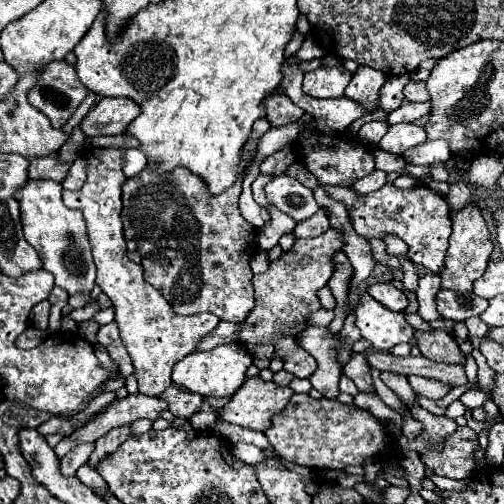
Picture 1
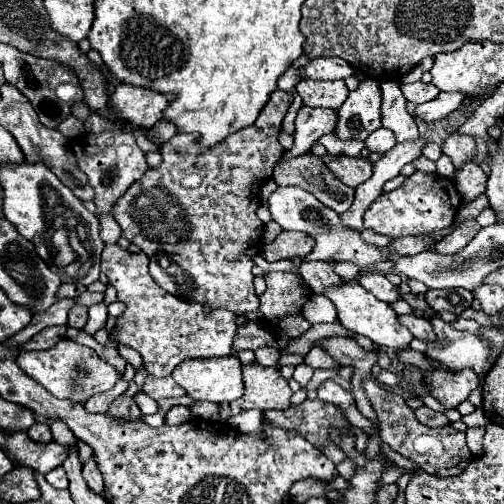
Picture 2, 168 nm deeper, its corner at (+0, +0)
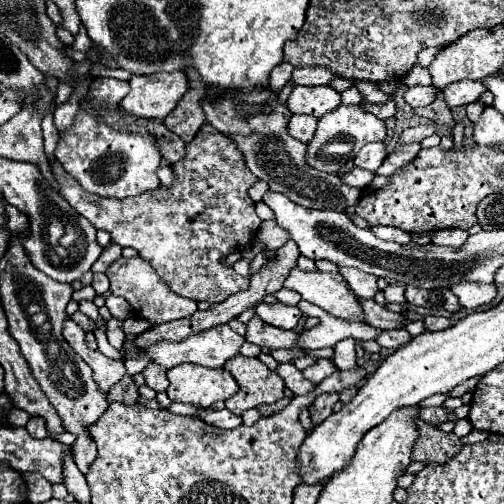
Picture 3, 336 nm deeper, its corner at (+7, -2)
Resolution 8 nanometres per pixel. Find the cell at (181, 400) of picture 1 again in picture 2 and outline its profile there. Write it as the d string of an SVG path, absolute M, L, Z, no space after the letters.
M147 376L145 378L145 384L143 384L143 392L155 400L161 400L161 398L177 398L177 396L185 396L183 388L175 384L175 380L169 376L169 378L151 378Z

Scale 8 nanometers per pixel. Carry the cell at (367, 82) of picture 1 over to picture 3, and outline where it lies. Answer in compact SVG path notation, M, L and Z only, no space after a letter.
M340 104L336 110L328 112L324 118L318 120L318 130L308 144L308 162L316 170L336 174L350 158L354 158L360 152L364 144L378 142L384 138L386 138L386 126L380 118L366 112L360 104L348 104L348 106Z

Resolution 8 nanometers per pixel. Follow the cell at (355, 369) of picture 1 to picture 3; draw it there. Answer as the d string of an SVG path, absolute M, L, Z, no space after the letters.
M416 420L416 430L418 440L412 446L412 462L446 464L462 450L462 442L454 432L446 434L424 420Z

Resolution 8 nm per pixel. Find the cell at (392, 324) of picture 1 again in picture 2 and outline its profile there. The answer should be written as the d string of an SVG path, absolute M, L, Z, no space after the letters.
M345 282L345 284L337 284L337 286L327 286L323 294L335 304L337 318L347 330L353 330L353 332L357 332L361 336L367 336L379 348L395 348L395 350L409 348L409 342L413 340L413 334L405 326L399 324L397 314L389 304L377 300L361 284Z

